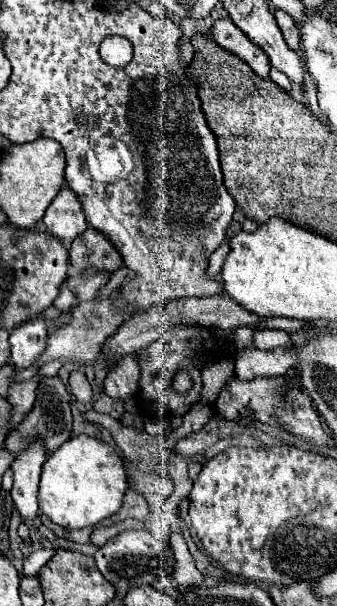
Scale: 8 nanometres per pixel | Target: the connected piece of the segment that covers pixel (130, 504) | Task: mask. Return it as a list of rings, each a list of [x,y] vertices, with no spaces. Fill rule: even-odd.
[[[132,488],[126,490],[124,494],[124,506],[120,512],[116,512],[110,520],[117,524],[126,518],[138,518],[138,520],[148,520],[150,518],[150,504],[144,500],[144,496]]]

